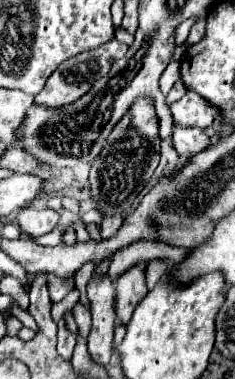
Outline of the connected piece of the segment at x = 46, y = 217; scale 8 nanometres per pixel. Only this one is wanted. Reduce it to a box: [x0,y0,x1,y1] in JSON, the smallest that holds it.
[17,207,59,238]

